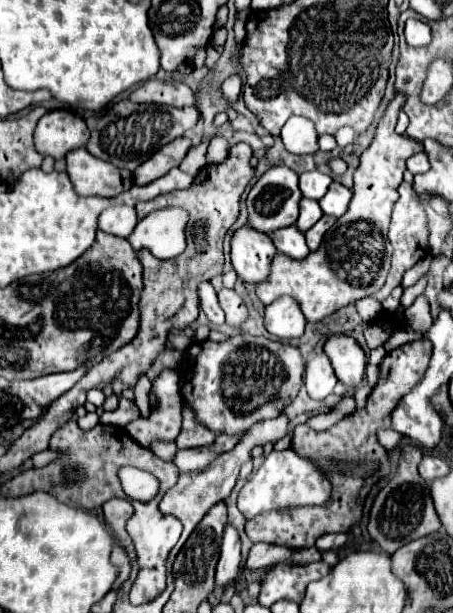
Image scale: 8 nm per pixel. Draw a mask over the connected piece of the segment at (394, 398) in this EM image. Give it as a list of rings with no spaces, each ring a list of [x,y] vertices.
[[[429,338],[413,340],[403,346],[399,346],[393,352],[387,352],[379,366],[379,382],[373,388],[373,392],[367,398],[367,406],[357,410],[353,416],[343,418],[335,426],[315,432],[307,424],[299,424],[293,430],[291,448],[295,452],[301,452],[307,460],[313,460],[317,468],[325,472],[325,478],[333,484],[333,496],[329,498],[329,504],[317,506],[317,508],[299,508],[289,514],[279,514],[279,520],[271,524],[245,524],[247,536],[253,542],[269,542],[287,546],[291,550],[299,548],[311,548],[315,540],[329,532],[347,532],[355,522],[363,516],[363,504],[369,494],[369,490],[391,472],[391,458],[387,456],[387,450],[377,442],[377,430],[391,426],[391,412],[397,406],[397,402],[413,390],[421,382],[421,376],[425,376],[425,370],[431,360],[431,342]]]

